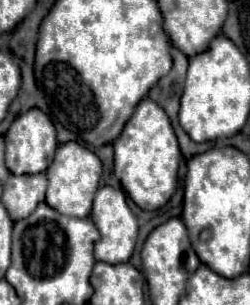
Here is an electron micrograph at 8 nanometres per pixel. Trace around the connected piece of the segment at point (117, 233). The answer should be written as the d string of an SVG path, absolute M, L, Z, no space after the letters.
M103 186L97 190L91 210L91 220L95 222L101 238L95 244L95 260L107 262L107 264L121 264L127 262L133 254L135 242L137 242L137 218L127 206L127 196L119 188Z

